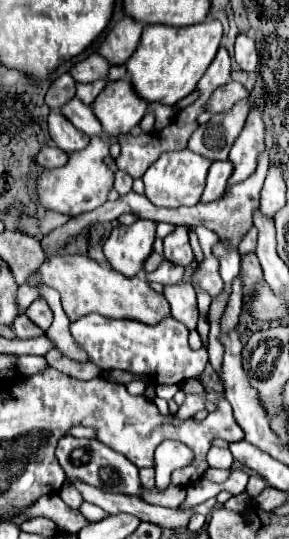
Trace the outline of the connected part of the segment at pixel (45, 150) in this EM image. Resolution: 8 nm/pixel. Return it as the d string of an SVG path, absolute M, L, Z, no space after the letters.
M54 145L42 147L40 155L36 155L36 163L42 165L42 167L48 167L48 169L62 167L66 161L68 161L68 155L64 151L60 151L58 147L54 147Z

